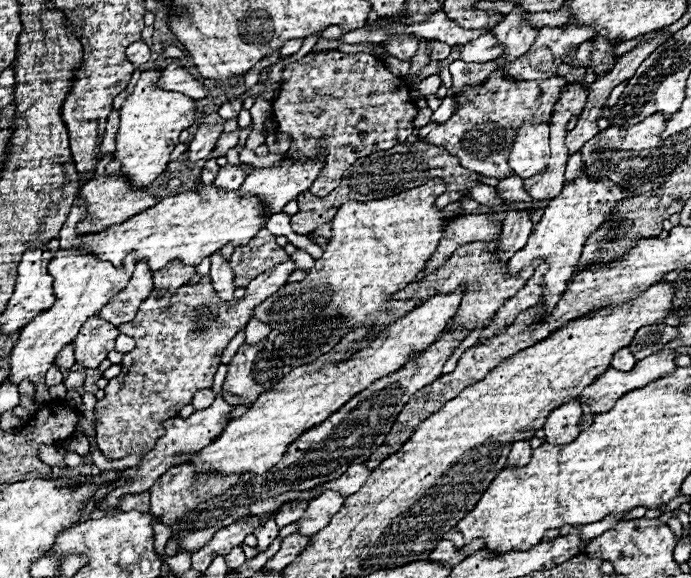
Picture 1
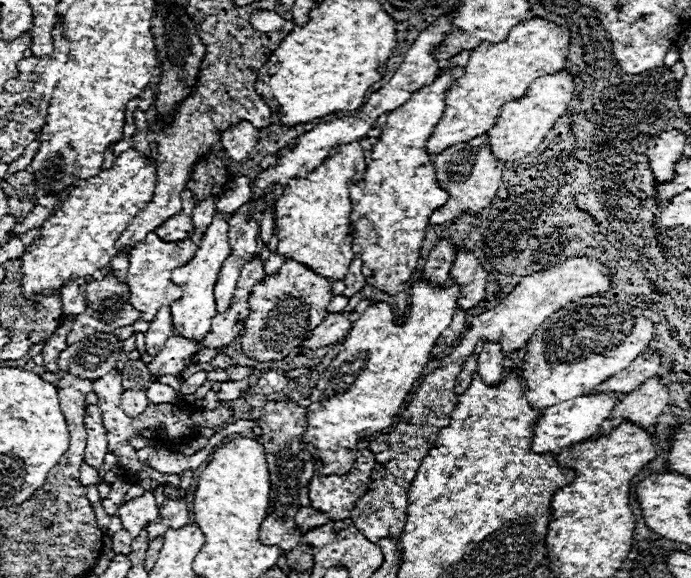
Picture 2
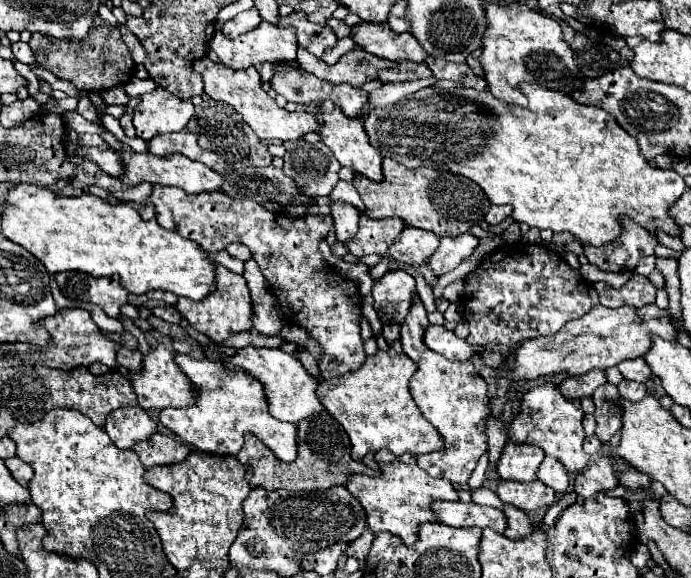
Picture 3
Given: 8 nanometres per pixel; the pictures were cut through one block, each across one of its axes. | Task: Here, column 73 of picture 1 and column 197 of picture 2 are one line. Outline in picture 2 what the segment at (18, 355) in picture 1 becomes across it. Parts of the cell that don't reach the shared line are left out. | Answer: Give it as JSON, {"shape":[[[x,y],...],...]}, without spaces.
{"shape":[[[216,214],[206,236],[202,238],[202,244],[194,258],[184,264],[182,268],[176,268],[172,272],[172,282],[182,288],[182,300],[176,300],[170,304],[170,314],[174,322],[174,334],[184,336],[190,340],[202,340],[210,330],[210,320],[216,316],[216,302],[214,302],[214,284],[218,278],[218,272],[222,268],[222,262],[230,256],[230,244],[228,244],[228,222],[222,214]]]}

